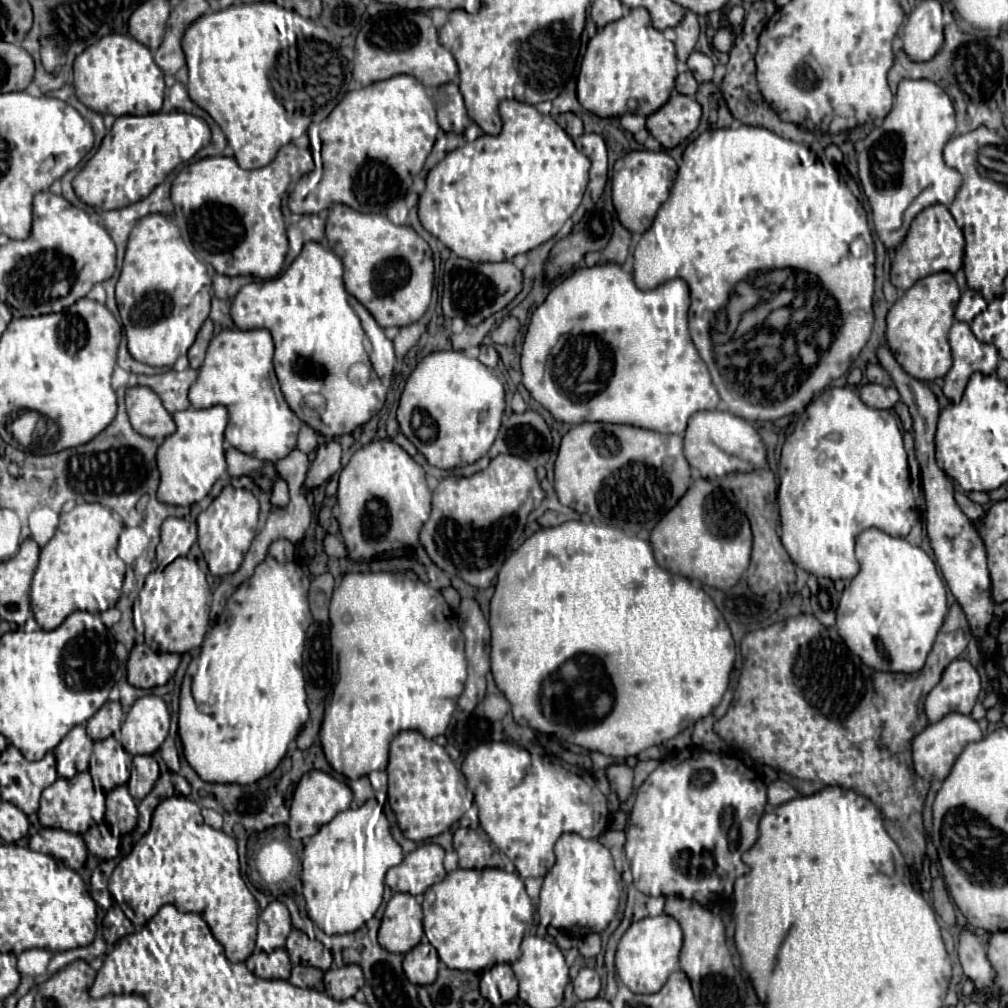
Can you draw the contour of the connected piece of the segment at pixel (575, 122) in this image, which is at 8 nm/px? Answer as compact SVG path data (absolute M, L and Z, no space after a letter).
M567 112L567 114L563 114L559 120L561 120L563 130L565 130L573 140L575 140L575 138L579 138L579 136L583 134L583 122L581 122L581 118L577 118L575 114Z

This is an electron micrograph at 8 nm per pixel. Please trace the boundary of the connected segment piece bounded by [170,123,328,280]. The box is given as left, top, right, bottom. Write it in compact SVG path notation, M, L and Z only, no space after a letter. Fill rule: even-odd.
M311 123L307 134L311 152L309 149L298 148L290 143L278 151L271 164L257 170L239 168L235 158L213 156L183 167L175 176L170 189L170 199L175 206L175 224L181 232L183 242L201 260L211 264L217 274L255 276L261 280L269 280L281 272L289 248L285 222L281 214L281 196L285 194L291 182L292 173L301 172L303 176L312 171L301 178L296 186L296 193L294 189L290 195L291 212L304 215L328 209L321 208L317 198L317 186L323 178L321 128L316 123ZM257 178L259 180L265 178L267 196L257 194L255 190ZM183 210L185 210L185 226L183 226Z

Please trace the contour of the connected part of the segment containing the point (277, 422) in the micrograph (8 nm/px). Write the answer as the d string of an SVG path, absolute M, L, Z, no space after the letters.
M221 330L217 336L213 336L203 366L199 368L199 376L189 390L189 402L193 408L211 408L215 404L223 404L229 410L229 424L225 430L225 440L233 448L241 448L241 452L249 456L257 456L259 460L277 462L279 458L287 456L297 446L297 426L301 420L291 412L287 402L279 402L273 394L269 372L273 368L273 338L269 330Z

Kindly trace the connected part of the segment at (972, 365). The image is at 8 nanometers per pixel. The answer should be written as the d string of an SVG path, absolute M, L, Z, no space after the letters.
M955 322L951 326L949 346L953 352L953 366L945 376L943 392L951 402L959 402L973 372L993 374L997 370L999 352L993 344L979 342L965 322Z

